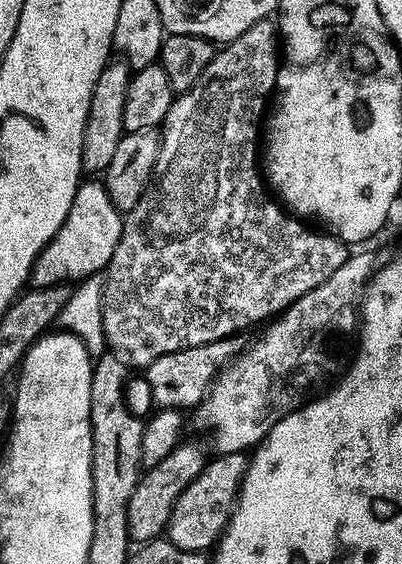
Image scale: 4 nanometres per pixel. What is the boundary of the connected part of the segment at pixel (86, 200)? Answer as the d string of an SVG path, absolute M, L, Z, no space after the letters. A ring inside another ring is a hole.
M80 182L69 214L53 240L41 251L31 270L31 287L48 287L59 283L75 283L100 274L112 259L123 232L124 216L116 209L104 182Z

